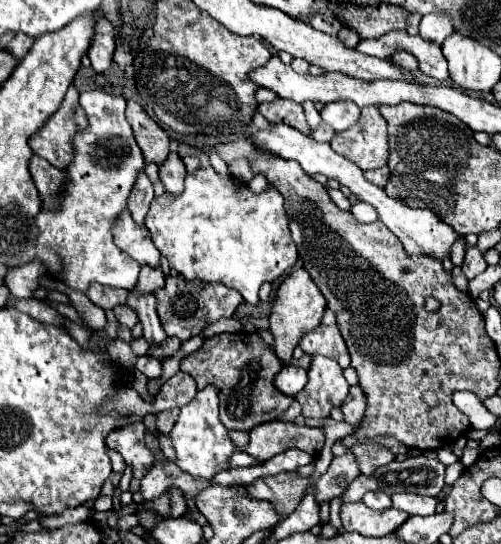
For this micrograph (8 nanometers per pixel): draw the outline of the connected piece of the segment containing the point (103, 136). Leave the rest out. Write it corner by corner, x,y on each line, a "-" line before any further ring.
90,90
90,92
80,94
80,106
86,112
88,126
86,126
86,130
82,130
74,136
74,142
72,142
74,158
64,168
68,178
66,178
60,194
56,196
58,206
52,210
42,208
40,214
36,216
36,226
40,228
40,234
36,238
36,258
34,260
38,260
50,276
54,276
56,280
60,280
64,286
68,286
72,290
86,292
90,288
90,284
94,284
94,282
98,282
102,286
110,286
110,288
134,290
136,282
138,282
138,274
140,274
140,264
114,244
112,226
120,218
120,214
128,208
128,196
136,184
138,174
144,172
146,160
140,152
140,146
134,140
128,120
124,116
126,100
122,96
112,96
112,94
106,94
100,90

